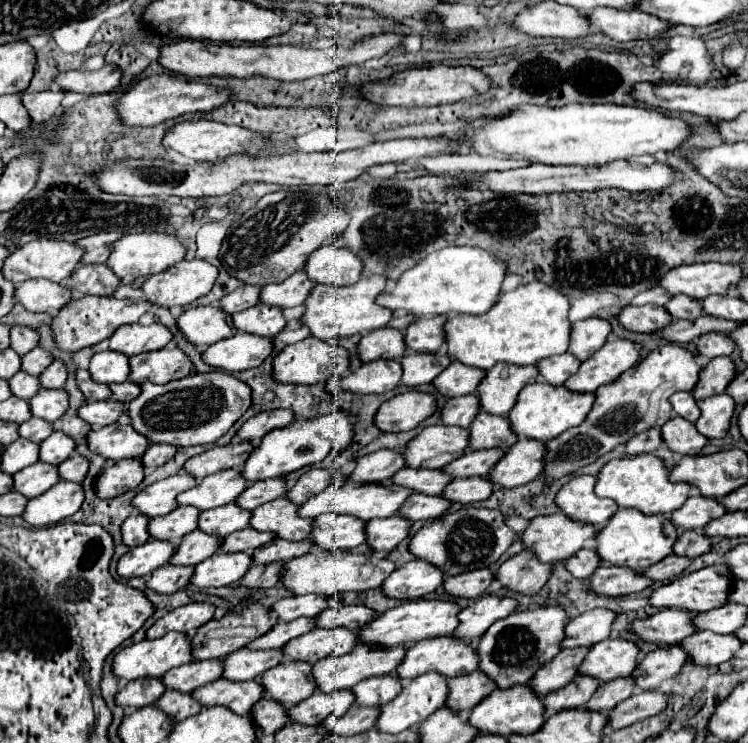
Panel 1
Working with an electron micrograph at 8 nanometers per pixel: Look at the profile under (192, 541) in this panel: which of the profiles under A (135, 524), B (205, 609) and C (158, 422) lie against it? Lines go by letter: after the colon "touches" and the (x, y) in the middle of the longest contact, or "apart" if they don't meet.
A: apart
B: apart
C: apart

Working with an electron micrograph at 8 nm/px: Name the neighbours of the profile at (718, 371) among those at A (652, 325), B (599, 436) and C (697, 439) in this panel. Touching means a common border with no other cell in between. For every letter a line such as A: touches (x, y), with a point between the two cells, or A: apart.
A: apart
B: touches (698, 379)
C: apart

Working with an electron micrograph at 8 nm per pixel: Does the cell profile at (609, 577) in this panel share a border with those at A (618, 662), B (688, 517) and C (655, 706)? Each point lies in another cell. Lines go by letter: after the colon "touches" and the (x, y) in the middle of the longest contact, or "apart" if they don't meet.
A: apart
B: apart
C: apart

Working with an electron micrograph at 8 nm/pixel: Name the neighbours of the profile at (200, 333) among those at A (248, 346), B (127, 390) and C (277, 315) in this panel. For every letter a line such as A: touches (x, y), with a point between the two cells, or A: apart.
A: touches (222, 339)
B: apart
C: touches (233, 323)

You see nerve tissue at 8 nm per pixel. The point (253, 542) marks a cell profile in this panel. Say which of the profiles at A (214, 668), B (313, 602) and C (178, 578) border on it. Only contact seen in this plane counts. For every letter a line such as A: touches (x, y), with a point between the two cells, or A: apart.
A: apart
B: apart
C: apart

